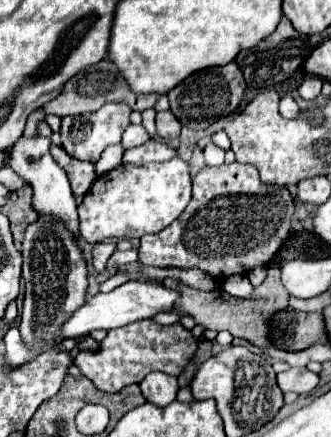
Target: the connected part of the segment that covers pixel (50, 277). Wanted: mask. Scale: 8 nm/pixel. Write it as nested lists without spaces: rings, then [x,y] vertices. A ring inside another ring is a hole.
[[[40,216],[24,232],[22,240],[22,278],[26,282],[24,310],[20,332],[30,344],[40,344],[58,332],[58,326],[68,320],[86,300],[88,262],[76,236],[56,216]]]

